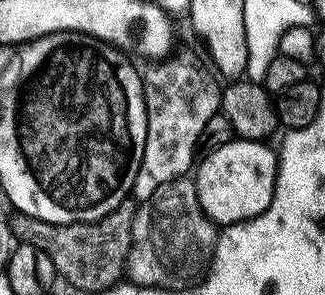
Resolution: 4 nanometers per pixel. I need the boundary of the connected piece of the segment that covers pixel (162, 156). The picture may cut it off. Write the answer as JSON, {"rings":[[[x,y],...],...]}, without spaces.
{"rings":[[[159,59],[154,63],[148,64],[151,66],[149,66],[147,70],[144,68],[141,73],[141,80],[143,83],[143,102],[145,103],[145,111],[147,112],[147,134],[145,135],[145,151],[143,152],[143,158],[141,159],[141,167],[137,171],[137,179],[131,188],[134,200],[139,203],[149,200],[149,198],[151,198],[153,195],[153,191],[157,191],[157,187],[161,187],[161,183],[169,183],[173,179],[177,179],[178,177],[190,174],[192,172],[193,166],[197,161],[197,156],[195,157],[195,153],[197,154],[197,150],[199,149],[199,136],[201,135],[201,131],[205,131],[205,123],[209,123],[209,119],[213,119],[213,115],[220,112],[221,109],[221,85],[218,85],[220,82],[216,80],[214,76],[211,78],[209,74],[202,73],[202,71],[199,70],[198,67],[195,66],[191,61],[163,60],[167,59]]]}

